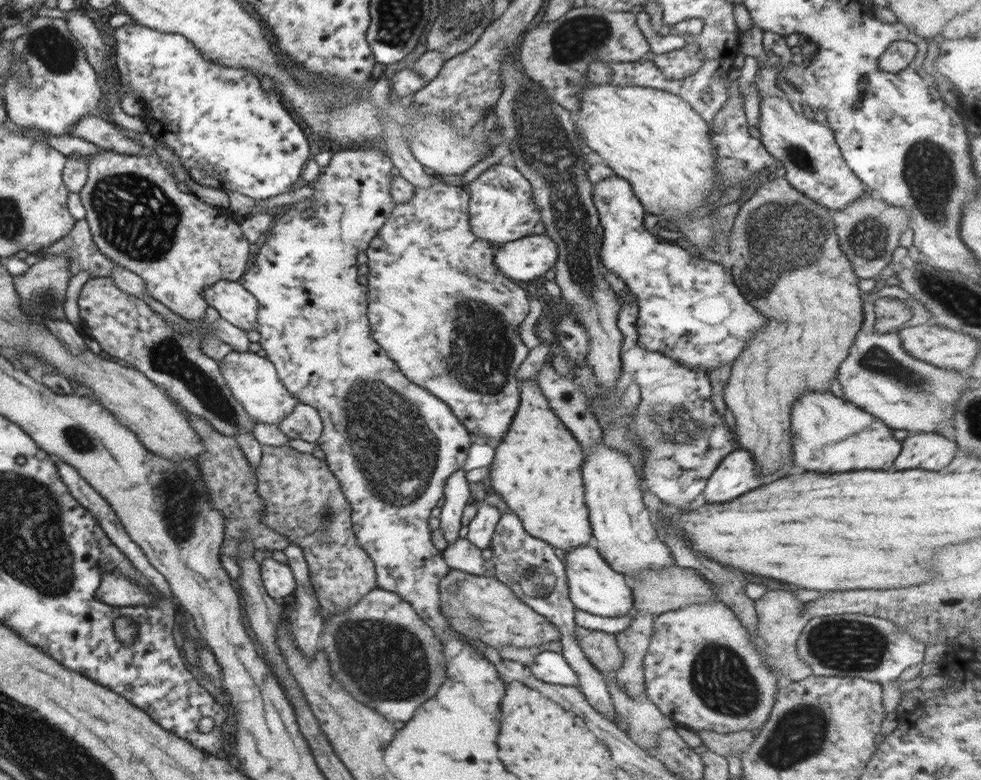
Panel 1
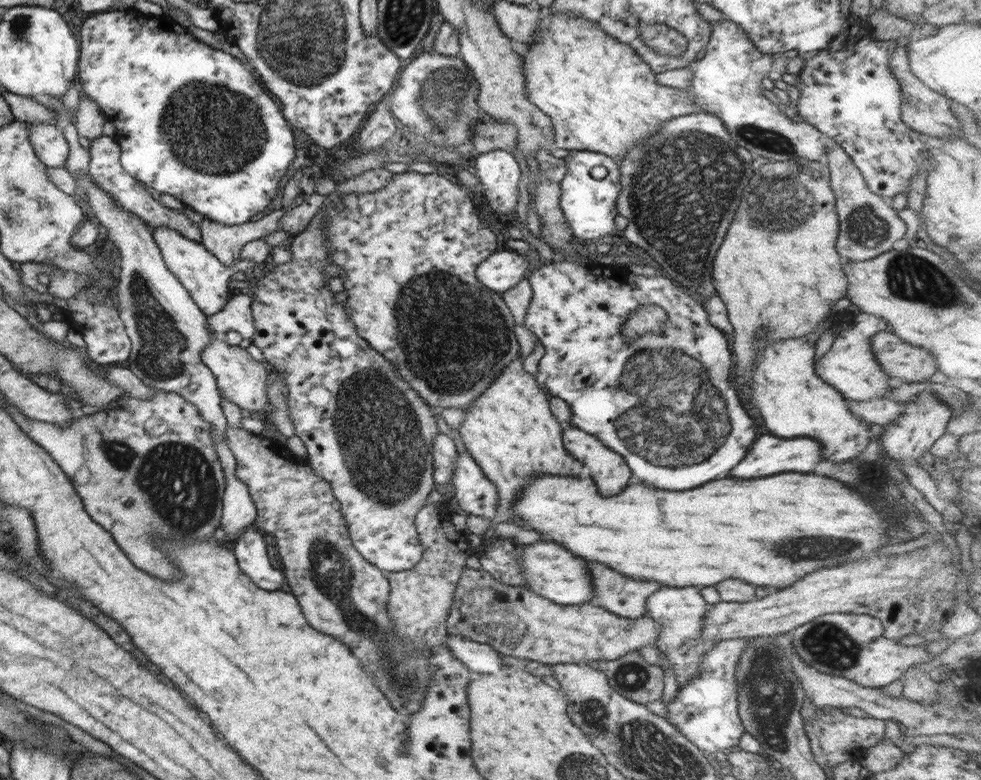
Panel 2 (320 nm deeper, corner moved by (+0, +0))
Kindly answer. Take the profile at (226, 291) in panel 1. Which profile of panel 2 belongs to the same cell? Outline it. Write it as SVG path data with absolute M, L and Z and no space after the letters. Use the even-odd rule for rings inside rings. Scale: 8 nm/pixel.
M156 227L153 230L153 239L160 249L168 270L179 278L180 284L190 293L198 308L206 315L220 312L233 295L228 282L231 281L232 274L242 269L243 265L224 266L212 252L202 246L201 242L188 240L170 227Z

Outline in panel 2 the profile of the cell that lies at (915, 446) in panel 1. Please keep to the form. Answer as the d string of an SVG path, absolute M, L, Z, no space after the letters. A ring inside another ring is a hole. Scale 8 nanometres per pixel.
M922 391L913 401L903 403L903 412L894 422L883 426L884 432L880 437L883 442L883 450L892 458L914 463L945 434L949 420L952 418L952 412L944 401L928 391Z

